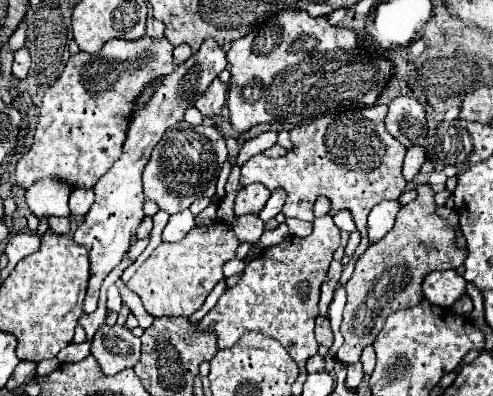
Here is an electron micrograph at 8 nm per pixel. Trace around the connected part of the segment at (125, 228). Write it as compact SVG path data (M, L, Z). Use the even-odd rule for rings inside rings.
M208 38L196 54L192 54L184 64L180 64L172 74L168 74L164 78L164 82L156 88L152 100L132 116L132 122L130 122L128 134L126 134L126 142L124 142L124 152L112 164L112 168L100 178L100 182L96 182L96 186L94 186L96 202L90 208L90 212L84 216L84 222L80 224L80 228L76 230L76 236L74 236L74 242L80 246L86 246L88 256L90 256L90 280L88 280L88 294L84 300L86 314L96 310L98 290L100 290L102 280L120 264L122 256L130 248L132 232L140 226L140 222L144 218L144 212L142 212L142 204L144 204L142 172L144 172L144 166L148 164L150 152L160 142L164 132L184 118L186 108L190 104L194 104L196 98L200 98L200 94L204 90L208 90L212 80L218 78L218 74L226 66L228 66L228 62L226 62L224 50L212 38Z

